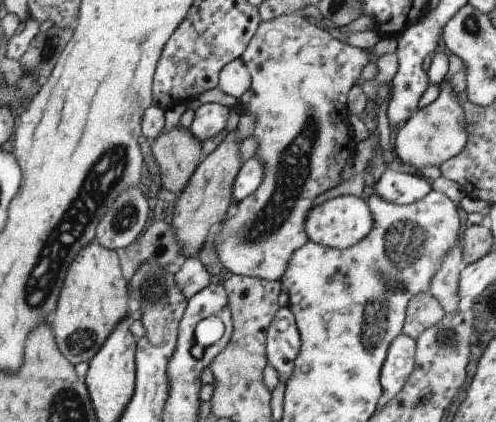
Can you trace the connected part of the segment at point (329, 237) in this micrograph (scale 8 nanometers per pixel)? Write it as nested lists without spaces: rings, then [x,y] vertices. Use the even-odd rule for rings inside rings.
[[[339,195],[315,206],[304,221],[303,232],[309,241],[318,245],[344,249],[353,246],[369,234],[373,221],[365,195]]]

